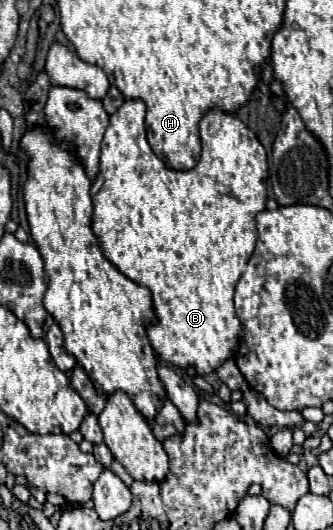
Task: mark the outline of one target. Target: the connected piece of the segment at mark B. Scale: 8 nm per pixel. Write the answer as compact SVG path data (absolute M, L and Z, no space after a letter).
M127 99L111 115L111 121L109 121L109 127L105 131L103 145L101 145L101 167L99 167L99 175L95 177L95 181L91 185L91 197L93 197L93 207L95 207L95 211L93 211L93 231L99 237L99 243L103 247L103 253L107 255L107 259L125 277L129 277L131 281L135 281L139 285L145 285L151 291L151 295L153 295L153 313L155 313L157 321L153 321L153 323L147 325L147 337L149 337L153 349L157 351L157 355L163 361L167 361L171 365L177 365L181 369L193 365L199 375L209 375L225 359L233 357L235 351L237 351L237 347L239 347L241 321L237 319L235 309L233 309L233 293L235 293L235 285L241 279L241 275L243 275L243 271L245 271L245 267L247 267L247 263L249 263L249 259L253 255L255 243L257 243L255 215L265 209L265 201L267 201L267 187L265 187L265 179L267 179L267 153L265 153L265 147L259 143L257 135L241 119L237 119L233 113L227 113L227 111L223 111L219 107L213 107L199 121L199 135L201 135L201 147L203 147L199 163L193 169L189 169L189 171L175 171L175 169L167 167L153 153L153 149L149 147L149 143L147 143L147 131L145 131L145 113L147 113L147 107L145 107L143 101L139 101L139 99Z

